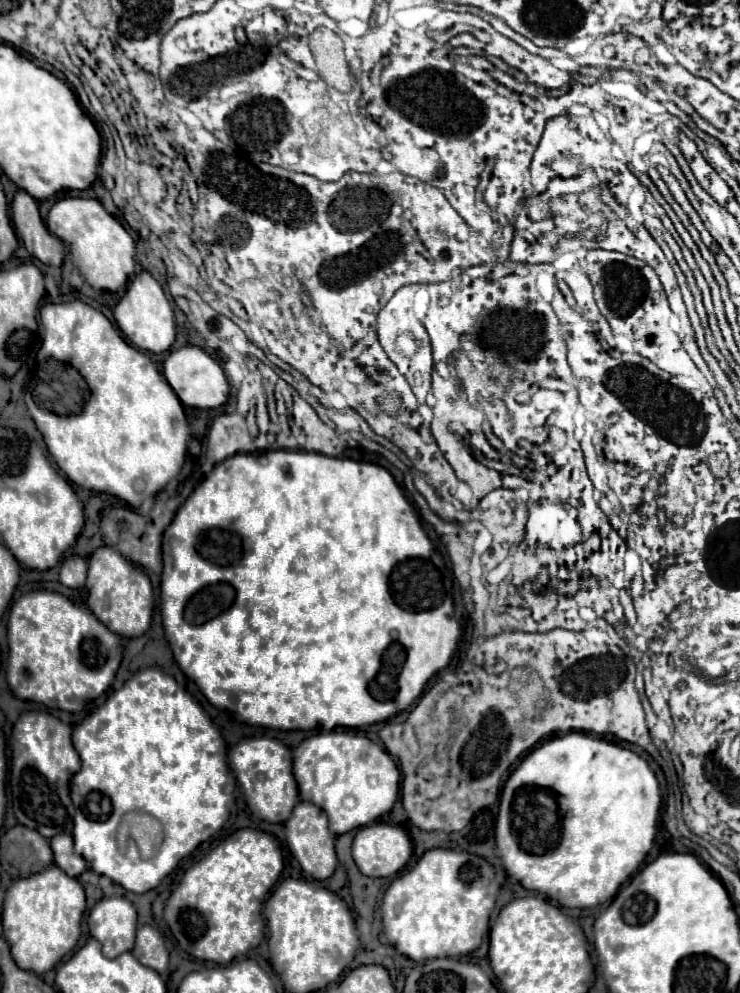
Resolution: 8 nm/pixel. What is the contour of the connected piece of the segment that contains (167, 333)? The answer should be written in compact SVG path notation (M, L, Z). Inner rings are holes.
M138 272L134 276L134 280L130 282L126 294L120 298L120 302L114 308L114 320L118 324L118 328L122 330L122 334L138 348L148 350L148 352L166 352L174 338L176 338L176 320L174 320L174 312L172 306L162 290L162 286L146 272Z

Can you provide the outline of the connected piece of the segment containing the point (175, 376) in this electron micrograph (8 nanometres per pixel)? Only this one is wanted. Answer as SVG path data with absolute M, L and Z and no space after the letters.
M184 346L184 348L172 352L166 358L162 372L184 406L208 410L208 408L218 408L228 400L230 386L228 386L228 380L226 380L222 368L198 346Z

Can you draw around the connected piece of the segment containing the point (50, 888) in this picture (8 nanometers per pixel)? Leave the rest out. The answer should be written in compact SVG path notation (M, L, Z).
M52 864L40 874L16 880L4 898L2 926L4 936L10 940L14 962L28 972L42 974L52 970L68 952L74 950L80 938L80 922L86 910L84 888L76 878L66 876Z

